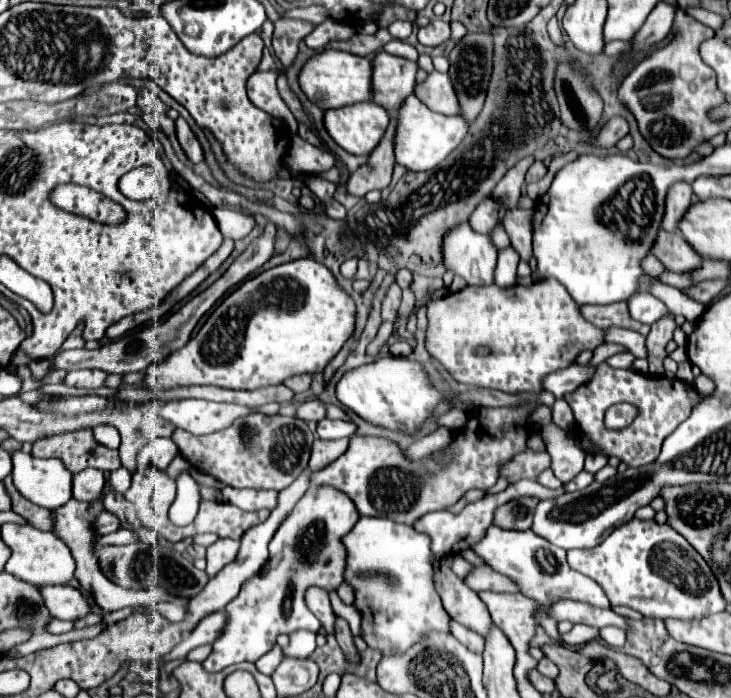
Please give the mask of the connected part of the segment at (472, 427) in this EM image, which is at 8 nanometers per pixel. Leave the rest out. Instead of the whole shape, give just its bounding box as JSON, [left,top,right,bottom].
[312,407,536,525]

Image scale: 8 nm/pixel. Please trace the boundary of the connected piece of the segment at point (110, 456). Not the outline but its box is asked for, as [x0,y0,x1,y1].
[32,429,120,473]

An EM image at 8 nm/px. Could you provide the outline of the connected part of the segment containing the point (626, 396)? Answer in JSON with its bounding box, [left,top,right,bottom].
[564,363,702,467]

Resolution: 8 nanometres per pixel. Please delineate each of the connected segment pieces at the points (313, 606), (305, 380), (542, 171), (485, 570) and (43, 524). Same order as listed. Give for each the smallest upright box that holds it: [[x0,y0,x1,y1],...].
[[306,587,334,635],[284,373,312,393],[526,161,546,183],[464,565,518,593],[4,475,54,531]]

